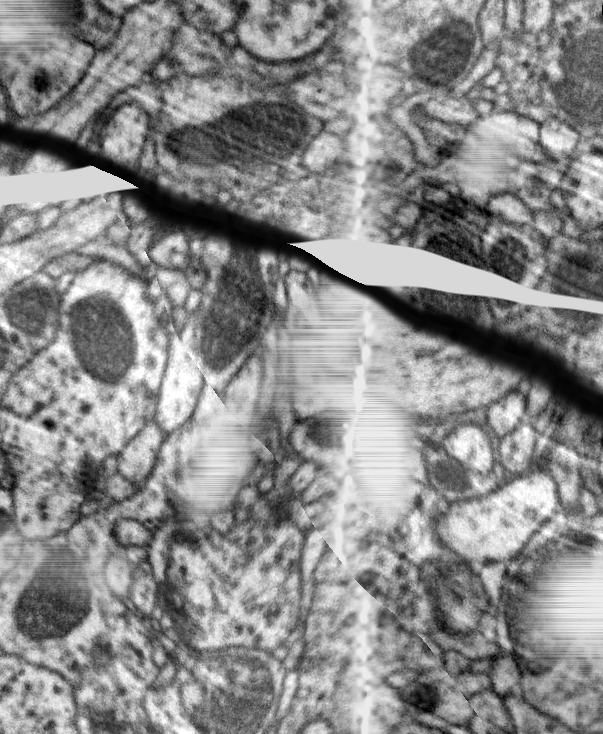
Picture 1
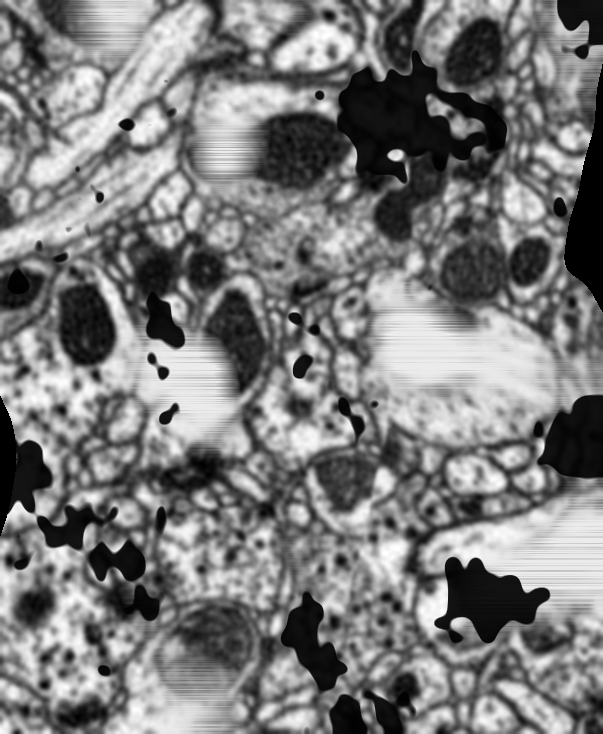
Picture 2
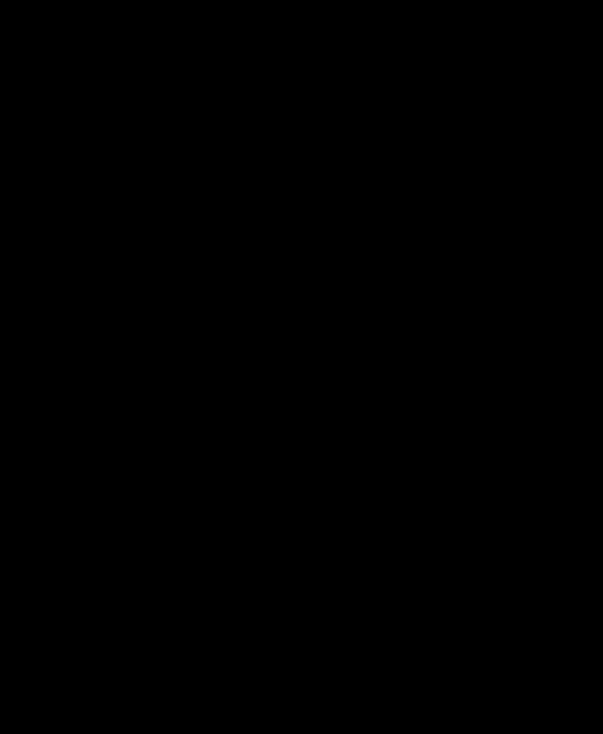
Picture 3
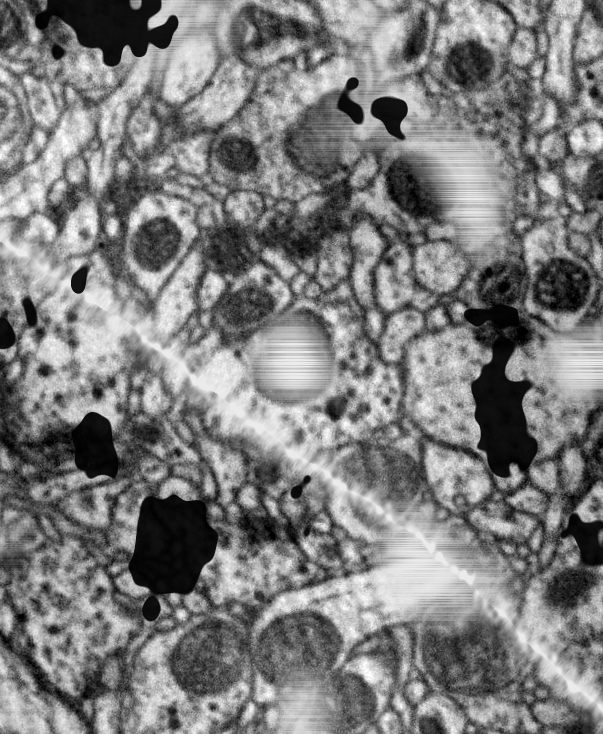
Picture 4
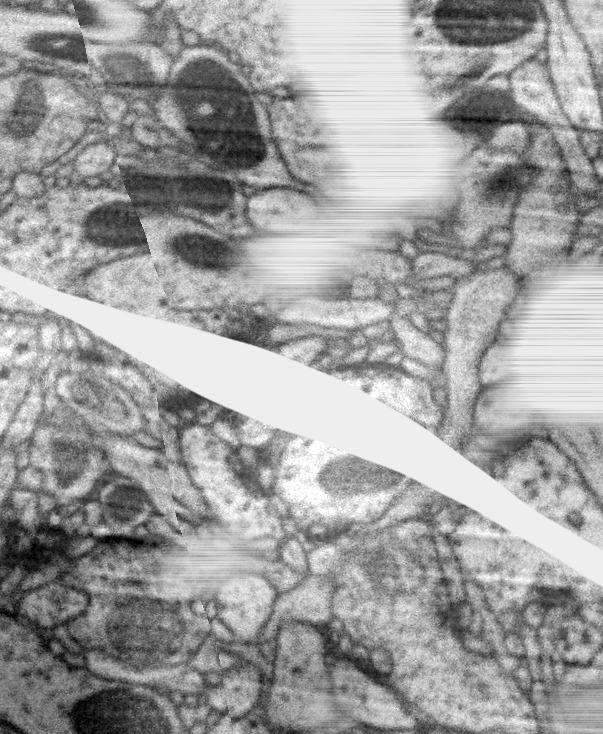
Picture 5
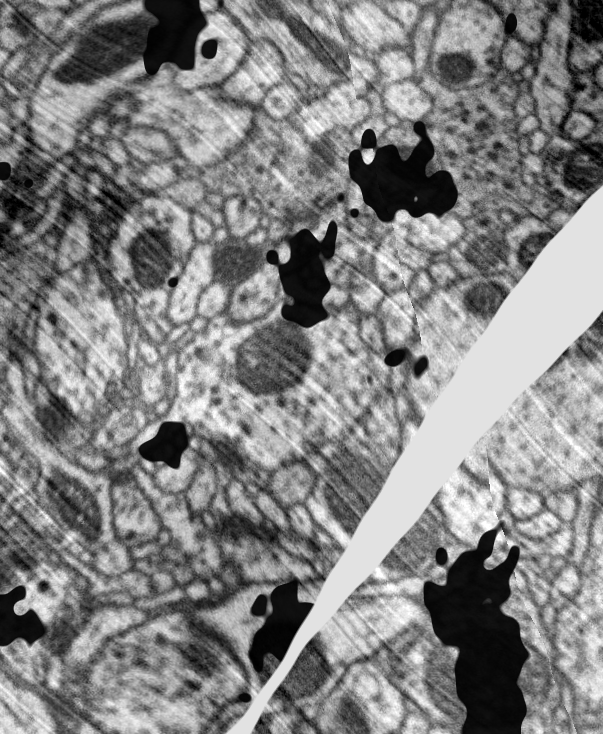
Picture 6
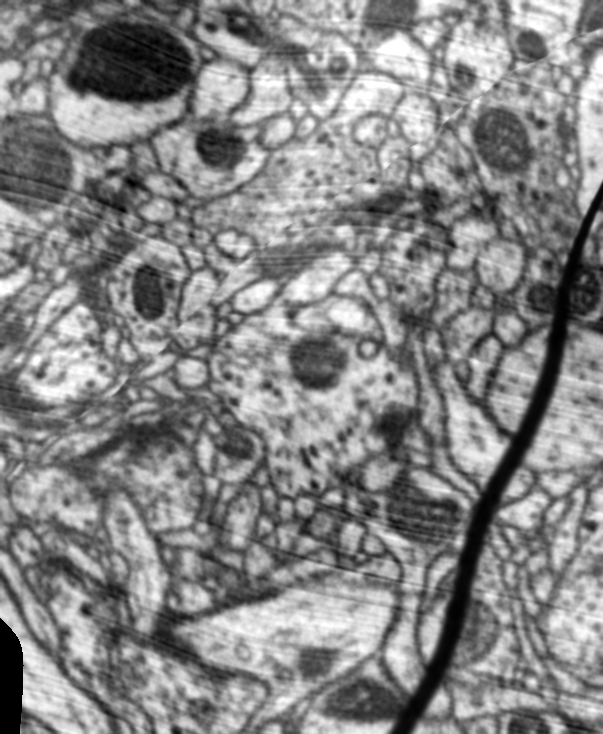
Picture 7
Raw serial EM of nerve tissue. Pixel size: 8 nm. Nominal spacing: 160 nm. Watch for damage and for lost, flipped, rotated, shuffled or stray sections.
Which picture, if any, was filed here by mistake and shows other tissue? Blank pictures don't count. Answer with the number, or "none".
5

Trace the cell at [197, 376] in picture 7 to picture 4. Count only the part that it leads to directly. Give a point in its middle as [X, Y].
[155, 402]

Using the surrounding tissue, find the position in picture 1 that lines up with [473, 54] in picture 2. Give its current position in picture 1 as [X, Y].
[447, 54]

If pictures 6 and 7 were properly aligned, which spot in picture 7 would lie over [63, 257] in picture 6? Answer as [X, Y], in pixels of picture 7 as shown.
[63, 285]

